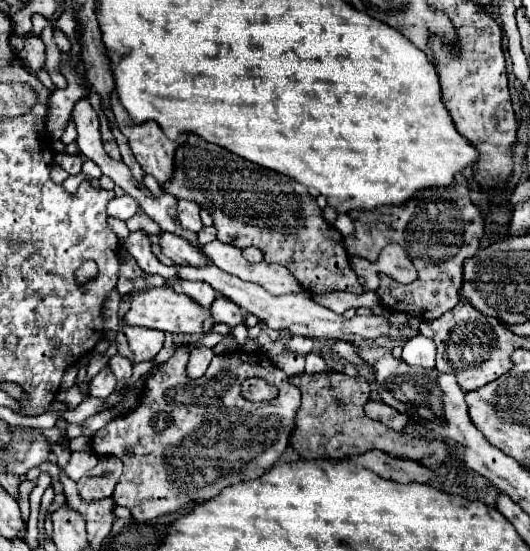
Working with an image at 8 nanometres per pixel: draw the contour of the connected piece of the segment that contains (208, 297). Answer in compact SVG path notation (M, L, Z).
M176 279L174 287L172 287L176 293L184 293L188 297L192 297L198 305L210 309L210 305L214 303L216 299L216 291L204 283L204 281L184 281L184 279Z

